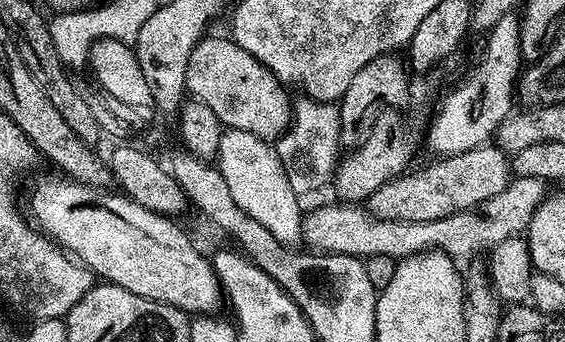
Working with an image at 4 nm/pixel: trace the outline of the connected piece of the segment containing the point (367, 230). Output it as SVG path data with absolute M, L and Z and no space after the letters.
M515 177L497 195L477 203L457 215L445 219L433 219L429 223L412 221L390 221L373 216L368 209L359 203L334 203L323 205L312 213L304 212L303 236L310 248L315 251L344 253L350 257L364 258L373 255L389 255L396 259L412 257L415 253L438 251L451 257L475 259L479 252L489 251L497 243L510 237L518 237L526 230L533 211L549 192L548 182L541 179Z

